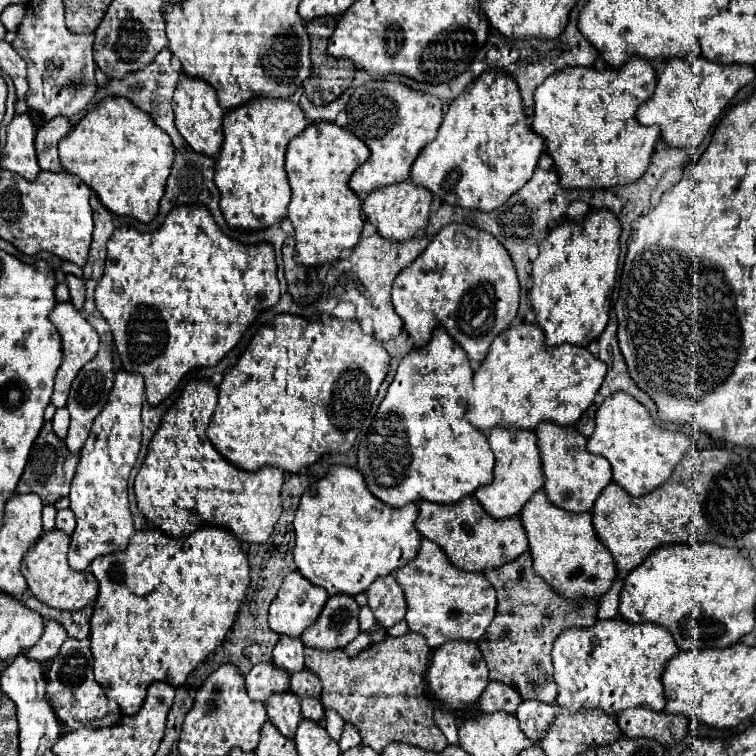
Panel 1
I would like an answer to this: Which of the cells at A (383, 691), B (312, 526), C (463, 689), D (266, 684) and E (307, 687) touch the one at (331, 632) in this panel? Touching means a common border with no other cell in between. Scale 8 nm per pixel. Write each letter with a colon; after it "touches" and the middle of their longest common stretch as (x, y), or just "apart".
A: touches (322, 649)
B: touches (342, 592)
C: apart
D: apart
E: apart

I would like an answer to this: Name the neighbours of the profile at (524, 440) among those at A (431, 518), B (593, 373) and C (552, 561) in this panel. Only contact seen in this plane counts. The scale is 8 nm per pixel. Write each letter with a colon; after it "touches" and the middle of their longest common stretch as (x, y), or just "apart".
A: touches (491, 514)
B: touches (509, 427)
C: touches (528, 499)

